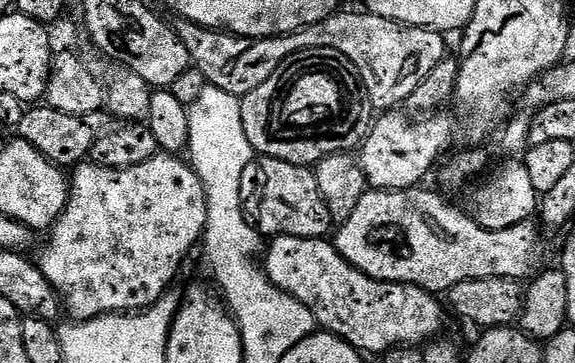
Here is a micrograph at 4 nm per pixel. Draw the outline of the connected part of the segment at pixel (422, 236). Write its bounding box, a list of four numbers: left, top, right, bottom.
[333,189,539,293]

